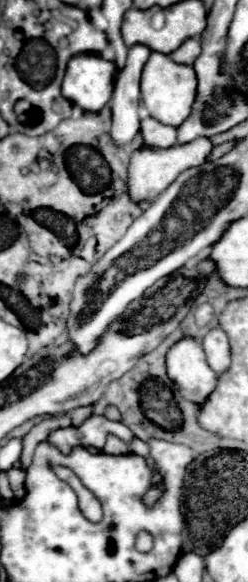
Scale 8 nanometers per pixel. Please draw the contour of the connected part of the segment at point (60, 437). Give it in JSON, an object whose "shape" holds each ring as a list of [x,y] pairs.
{"shape":[[[69,425],[63,429],[53,429],[47,437],[47,441],[57,447],[63,455],[71,453],[73,447],[81,445],[81,425]]]}

